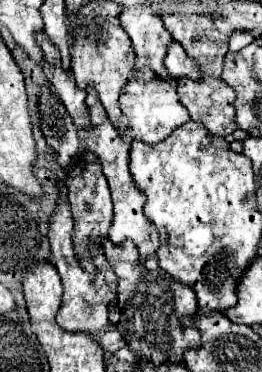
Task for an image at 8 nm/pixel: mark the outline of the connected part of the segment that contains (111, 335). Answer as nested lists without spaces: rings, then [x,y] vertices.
[[[108,324],[108,330],[104,330],[104,334],[100,334],[100,346],[104,350],[112,350],[112,354],[114,354],[122,346],[126,346],[126,342],[124,342],[122,334],[116,330],[116,326],[114,324]]]

